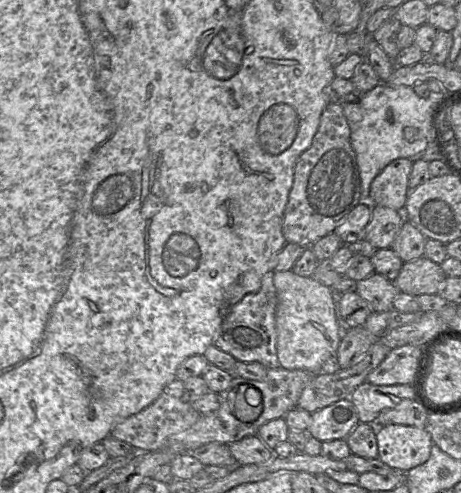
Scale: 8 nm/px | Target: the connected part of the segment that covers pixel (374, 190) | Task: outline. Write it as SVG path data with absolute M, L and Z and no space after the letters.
M396 159L388 164L372 181L369 202L403 212L410 192L408 179L411 169L411 159Z

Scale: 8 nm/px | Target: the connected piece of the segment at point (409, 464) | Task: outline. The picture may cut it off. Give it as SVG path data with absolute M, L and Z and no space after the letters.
M391 424L377 426L378 459L400 472L425 463L433 441L425 428Z

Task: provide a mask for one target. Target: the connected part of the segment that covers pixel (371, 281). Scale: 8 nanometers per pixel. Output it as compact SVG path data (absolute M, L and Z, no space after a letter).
M373 272L357 282L356 293L369 304L372 312L387 312L393 309L399 291L393 282Z

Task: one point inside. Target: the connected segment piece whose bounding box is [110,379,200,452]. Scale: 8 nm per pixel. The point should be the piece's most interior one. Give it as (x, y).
(148, 430)

